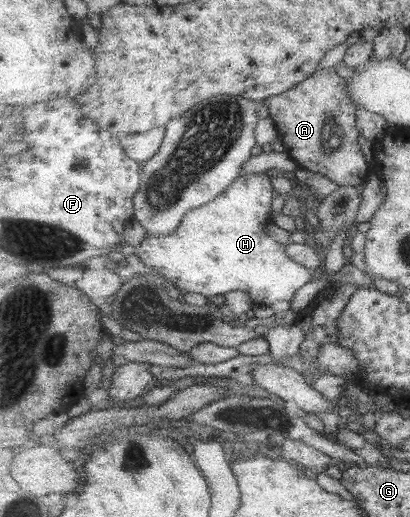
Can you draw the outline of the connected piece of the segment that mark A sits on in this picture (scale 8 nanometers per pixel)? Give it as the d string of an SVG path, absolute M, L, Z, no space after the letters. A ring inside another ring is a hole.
M335 67L319 68L309 79L302 81L297 87L285 93L271 96L263 101L268 109L268 115L275 123L277 135L282 138L285 151L303 169L320 173L334 181L339 186L362 187L371 176L370 161L363 153L360 137L362 133L357 127L357 107L350 102L348 83Z

